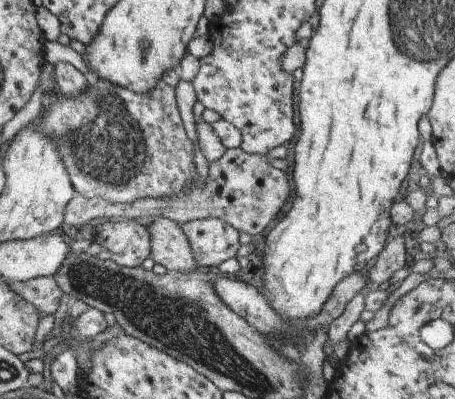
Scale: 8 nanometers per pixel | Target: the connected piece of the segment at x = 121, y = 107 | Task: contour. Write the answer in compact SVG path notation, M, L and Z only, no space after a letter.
M94 77L88 88L76 96L66 96L60 104L46 104L38 119L37 129L56 144L56 152L66 168L70 186L77 195L85 198L100 198L110 203L130 204L139 198L165 198L176 196L186 182L198 178L193 162L192 142L186 137L174 100L174 87L158 80L148 94L136 94Z

